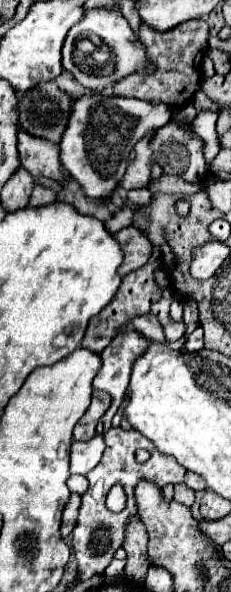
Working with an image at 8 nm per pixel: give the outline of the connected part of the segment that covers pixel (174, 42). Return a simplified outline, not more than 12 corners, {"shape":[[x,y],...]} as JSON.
{"shape":[[189,19],[169,31],[139,25],[159,63],[129,75],[115,95],[185,105],[201,85],[209,25]]}

